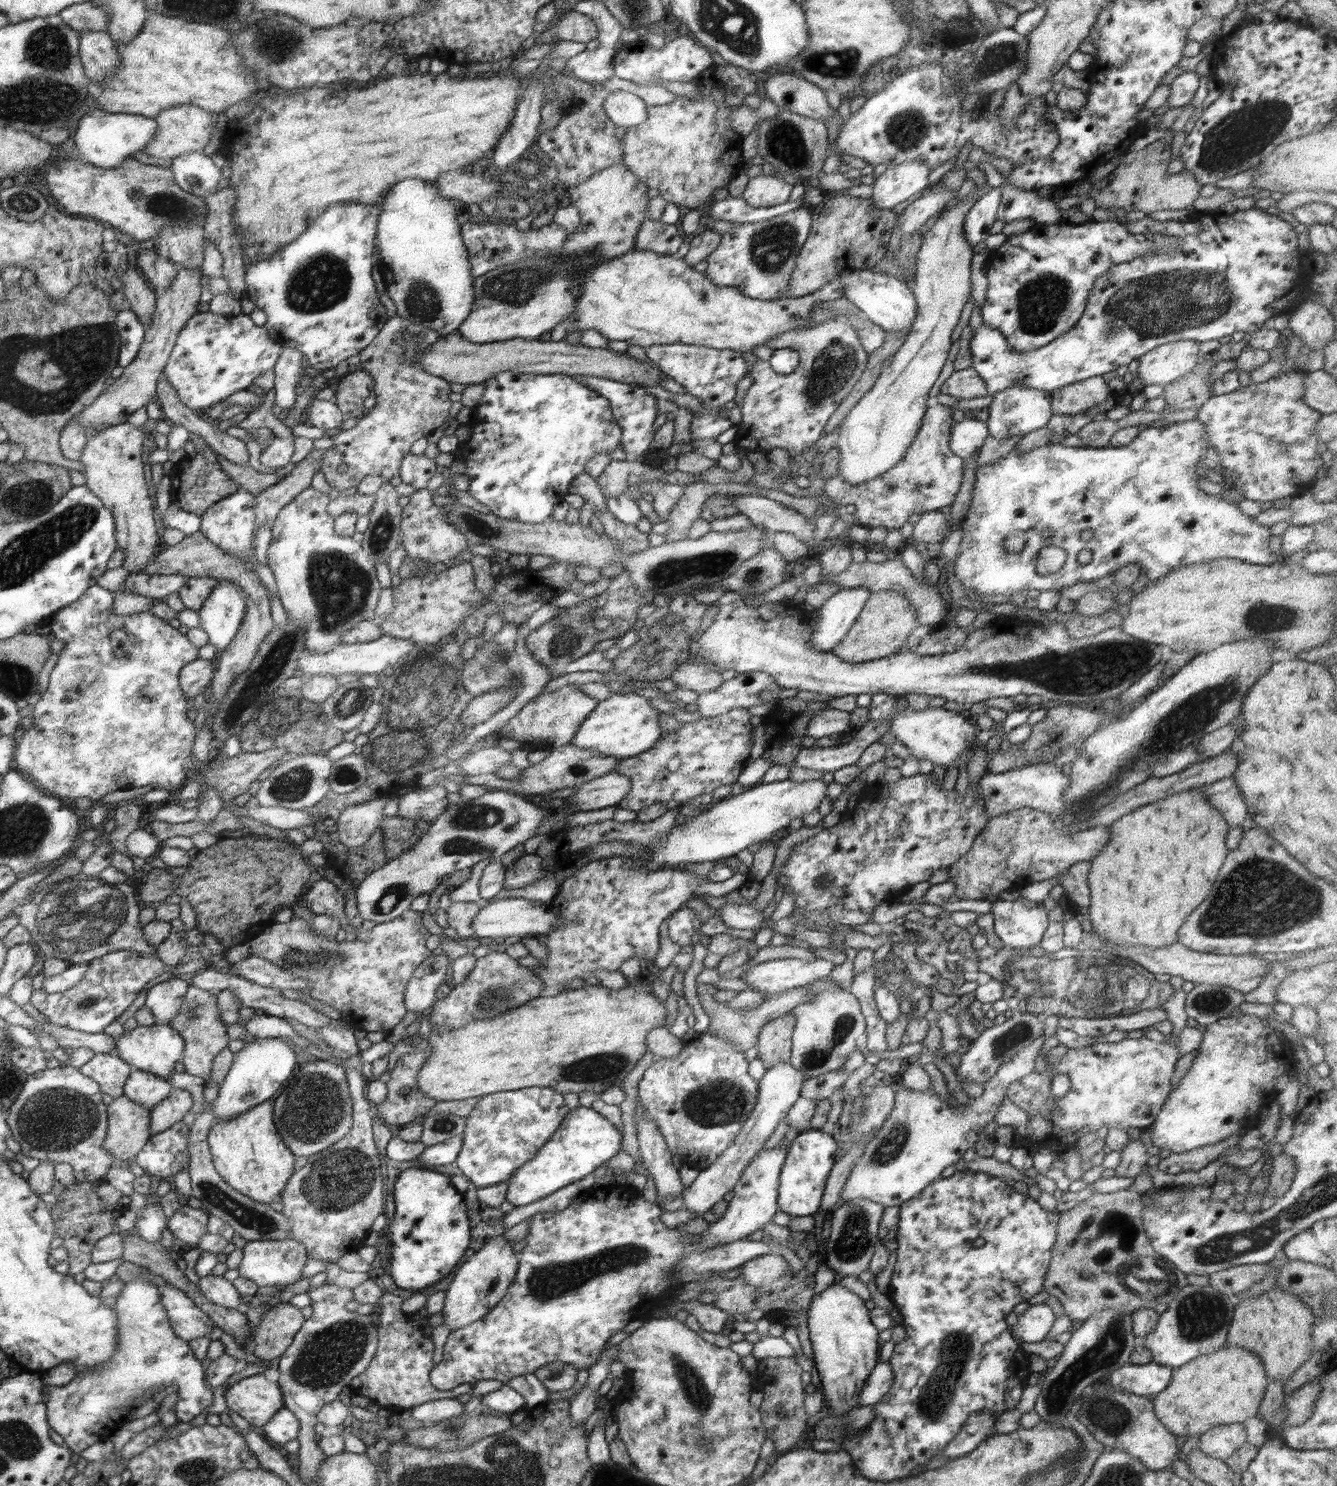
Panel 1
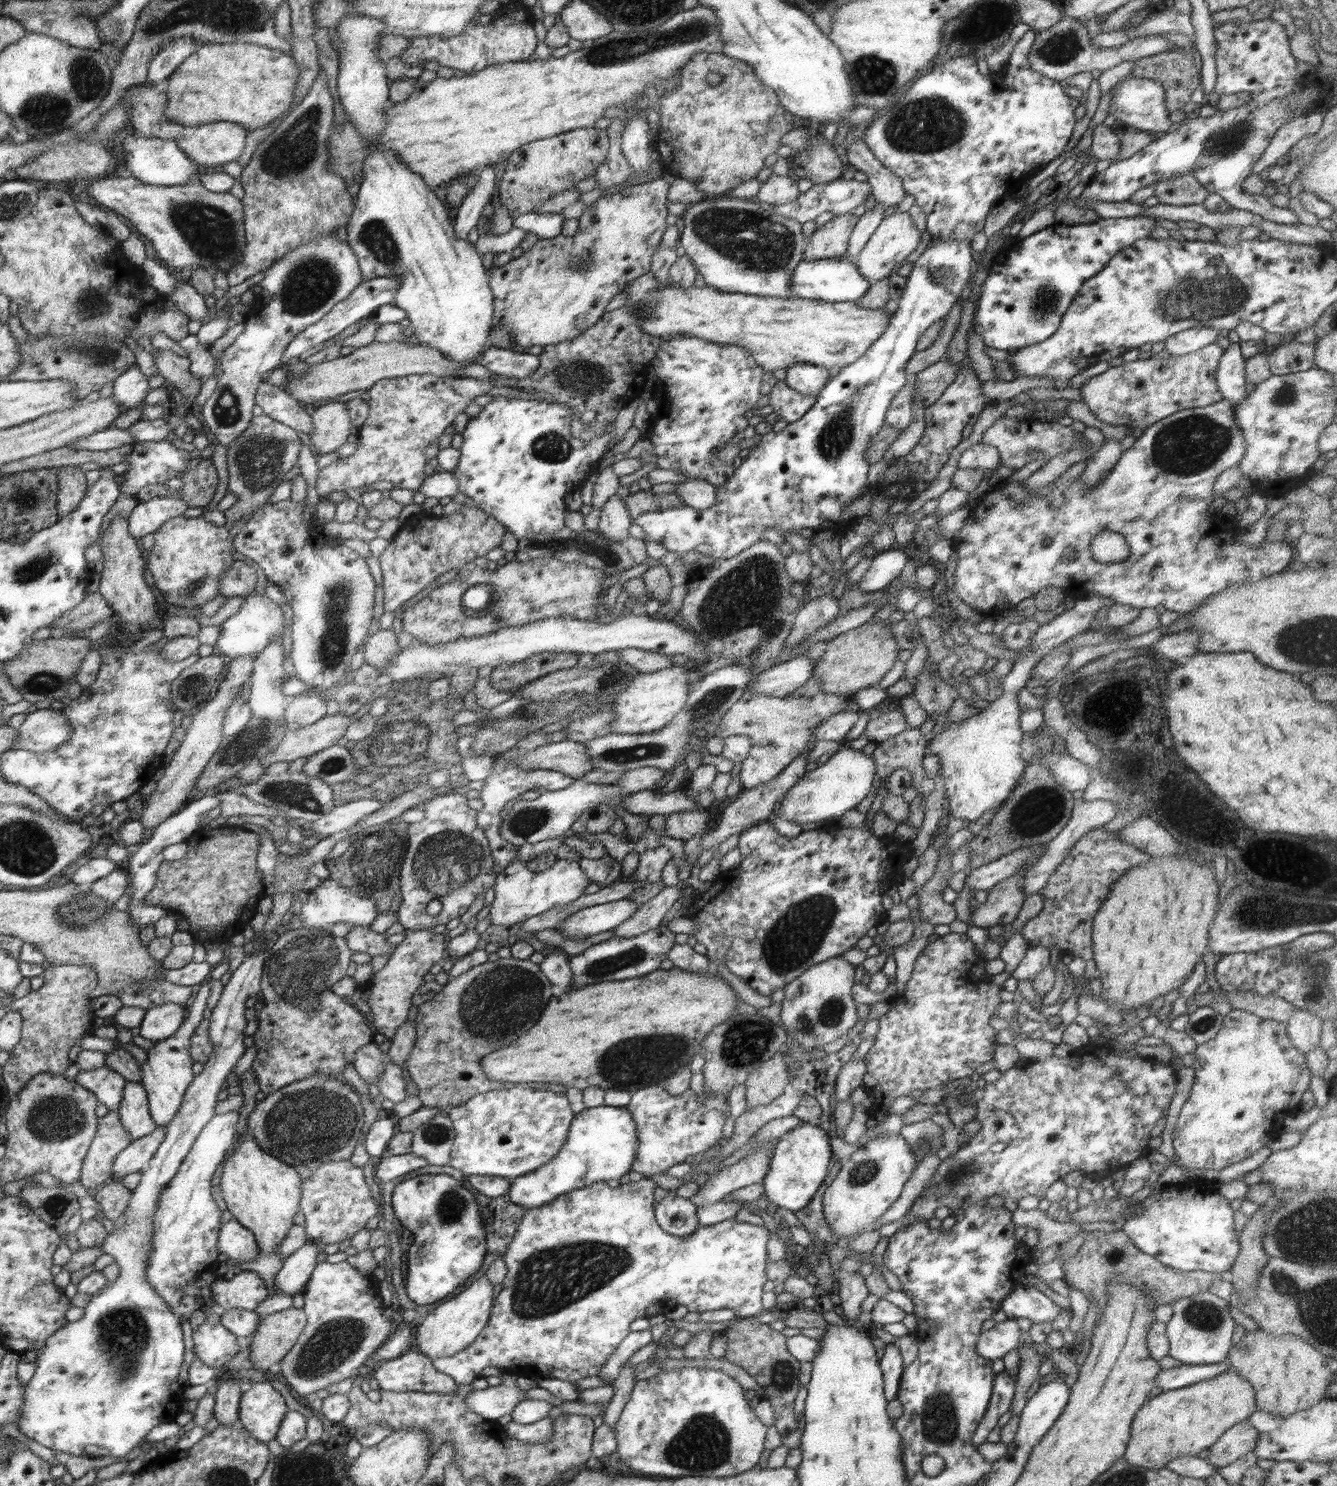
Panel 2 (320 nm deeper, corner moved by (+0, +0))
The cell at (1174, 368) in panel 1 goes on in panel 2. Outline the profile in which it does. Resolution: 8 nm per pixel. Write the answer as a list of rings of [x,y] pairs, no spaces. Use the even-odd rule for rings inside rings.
[[[1197,326],[1171,334],[1165,340],[1165,349],[1173,355],[1190,354],[1205,346],[1214,344],[1219,330],[1211,326]]]

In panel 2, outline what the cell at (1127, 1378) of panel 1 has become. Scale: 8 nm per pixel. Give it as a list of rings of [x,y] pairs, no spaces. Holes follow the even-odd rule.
[[[1228,1361],[1218,1364],[1188,1365],[1182,1363],[1180,1367],[1161,1370],[1156,1378],[1157,1386],[1164,1391],[1176,1390],[1210,1380],[1223,1372],[1230,1366]]]

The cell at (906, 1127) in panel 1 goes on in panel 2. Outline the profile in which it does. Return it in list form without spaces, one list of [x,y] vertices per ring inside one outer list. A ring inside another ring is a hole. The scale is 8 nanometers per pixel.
[[[901,1134],[874,1138],[854,1151],[841,1163],[840,1172],[823,1194],[826,1223],[836,1241],[851,1234],[866,1233],[901,1195],[903,1184],[910,1178],[918,1162]]]

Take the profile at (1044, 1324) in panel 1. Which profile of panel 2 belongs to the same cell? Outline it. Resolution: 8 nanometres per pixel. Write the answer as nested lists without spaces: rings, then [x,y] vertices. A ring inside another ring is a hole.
[[[1008,1318],[982,1332],[975,1344],[975,1353],[986,1360],[1002,1358],[1008,1351],[1018,1348],[1020,1329],[1015,1319]]]

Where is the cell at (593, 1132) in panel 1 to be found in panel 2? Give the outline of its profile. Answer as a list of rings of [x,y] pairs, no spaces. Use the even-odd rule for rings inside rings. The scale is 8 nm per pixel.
[[[610,1105],[585,1108],[575,1113],[566,1142],[557,1156],[533,1173],[511,1180],[512,1188],[506,1198],[524,1208],[538,1208],[571,1190],[622,1178],[633,1168],[638,1145],[636,1121],[630,1109]]]

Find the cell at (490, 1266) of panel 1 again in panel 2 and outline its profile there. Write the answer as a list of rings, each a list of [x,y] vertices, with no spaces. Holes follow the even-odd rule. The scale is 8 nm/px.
[[[482,1274],[466,1287],[456,1298],[451,1298],[434,1308],[427,1316],[419,1319],[416,1325],[416,1340],[413,1348],[417,1348],[428,1358],[454,1356],[472,1345],[481,1336],[483,1329],[492,1316],[492,1282]]]

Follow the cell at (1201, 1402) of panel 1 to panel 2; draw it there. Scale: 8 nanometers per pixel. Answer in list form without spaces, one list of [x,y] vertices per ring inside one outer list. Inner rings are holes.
[[[1233,1367],[1226,1372],[1187,1386],[1186,1388],[1162,1391],[1159,1395],[1150,1398],[1140,1407],[1131,1425],[1130,1440],[1122,1460],[1128,1465],[1138,1466],[1142,1469],[1164,1468],[1169,1462],[1182,1456],[1196,1456],[1203,1450],[1212,1447],[1232,1426],[1247,1420],[1257,1410],[1255,1403],[1255,1390],[1244,1380]]]

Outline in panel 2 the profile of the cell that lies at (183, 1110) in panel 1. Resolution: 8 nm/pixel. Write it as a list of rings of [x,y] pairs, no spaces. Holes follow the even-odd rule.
[[[158,1126],[149,1136],[143,1136],[133,1140],[113,1164],[113,1179],[119,1180],[127,1174],[140,1173],[147,1168],[150,1160],[154,1158],[156,1151],[166,1134],[165,1126]]]

